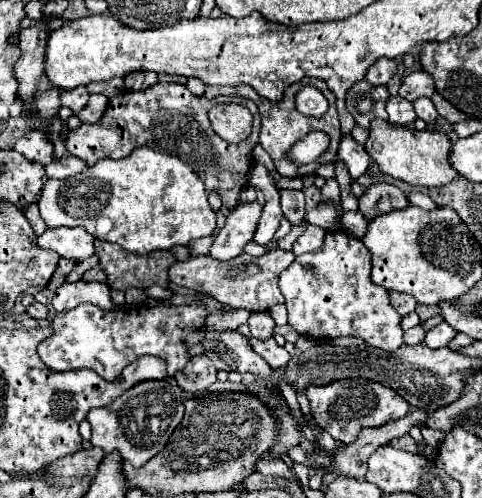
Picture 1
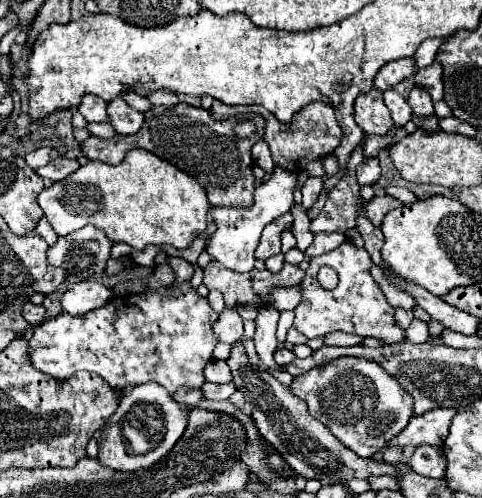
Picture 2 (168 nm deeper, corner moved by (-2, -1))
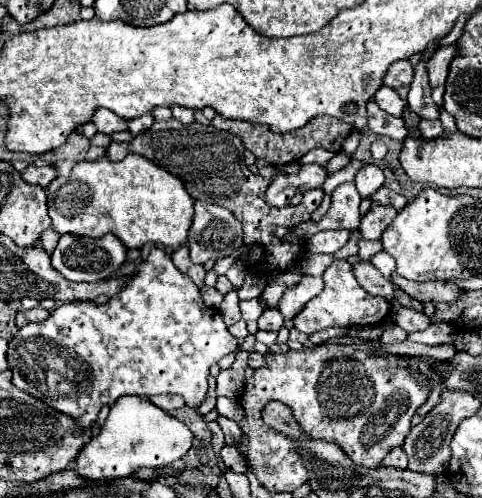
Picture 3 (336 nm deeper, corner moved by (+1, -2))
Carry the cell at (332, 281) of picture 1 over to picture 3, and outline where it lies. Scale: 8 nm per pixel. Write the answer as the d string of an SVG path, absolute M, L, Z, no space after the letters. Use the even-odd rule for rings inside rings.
M334 260L322 274L324 290L306 302L302 312L294 318L294 328L304 334L314 334L326 328L356 328L356 326L374 326L382 324L390 312L390 304L382 296L368 294L358 280L354 278L352 266L348 260Z

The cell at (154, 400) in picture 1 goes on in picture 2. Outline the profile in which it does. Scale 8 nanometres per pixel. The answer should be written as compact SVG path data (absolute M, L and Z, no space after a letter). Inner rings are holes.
M157 383L135 385L121 397L115 415L101 429L97 459L103 467L111 467L115 471L133 473L139 469L149 469L181 439L187 429L187 417L189 409L175 403L175 399Z

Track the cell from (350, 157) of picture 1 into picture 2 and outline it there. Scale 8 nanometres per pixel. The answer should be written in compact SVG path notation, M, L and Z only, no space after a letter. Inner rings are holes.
M367 159L357 165L357 181L361 185L373 185L381 177L381 167L377 159Z

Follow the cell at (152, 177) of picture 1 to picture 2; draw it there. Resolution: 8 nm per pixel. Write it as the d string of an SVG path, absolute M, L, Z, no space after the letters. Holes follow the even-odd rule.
M143 149L129 151L119 165L87 161L67 179L45 187L39 205L57 235L93 225L103 229L113 243L127 243L133 249L145 249L149 243L185 249L209 221L205 189L191 175Z

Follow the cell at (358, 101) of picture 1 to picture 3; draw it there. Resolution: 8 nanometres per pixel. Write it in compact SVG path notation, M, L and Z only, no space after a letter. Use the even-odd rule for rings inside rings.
M370 100L366 104L366 118L368 118L368 128L378 134L378 136L388 136L392 140L404 140L408 136L408 130L406 130L406 124L402 118L396 118L396 116L390 116L386 114L384 110L380 110L380 106Z

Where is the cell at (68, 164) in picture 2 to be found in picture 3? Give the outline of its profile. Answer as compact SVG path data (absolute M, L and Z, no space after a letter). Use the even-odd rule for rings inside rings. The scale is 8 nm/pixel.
M30 164L22 174L22 178L28 184L40 184L40 186L48 186L56 176L58 172L54 166L34 166L34 164Z

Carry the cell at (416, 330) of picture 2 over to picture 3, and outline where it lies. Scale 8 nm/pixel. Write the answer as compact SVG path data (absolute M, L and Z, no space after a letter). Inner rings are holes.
M402 308L402 310L396 314L396 324L410 334L410 332L426 330L432 322L430 322L430 318L428 318L426 314L422 314L422 312L416 312L416 310L410 310L410 308Z

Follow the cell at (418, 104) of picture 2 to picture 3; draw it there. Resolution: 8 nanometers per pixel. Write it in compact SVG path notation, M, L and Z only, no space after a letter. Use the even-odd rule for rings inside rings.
M438 42L428 44L428 48L424 50L424 60L414 68L414 80L412 80L410 92L408 92L410 110L416 112L420 118L426 118L426 120L436 120L438 118L438 106L430 98L432 90L428 86L428 76L426 76L426 60L434 54L436 48L438 48Z

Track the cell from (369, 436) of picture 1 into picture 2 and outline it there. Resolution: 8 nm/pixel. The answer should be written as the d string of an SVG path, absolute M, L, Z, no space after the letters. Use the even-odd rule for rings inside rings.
M439 407L433 411L427 411L421 417L413 417L409 425L391 441L391 445L431 445L441 447L449 435L449 423L455 417L457 409Z

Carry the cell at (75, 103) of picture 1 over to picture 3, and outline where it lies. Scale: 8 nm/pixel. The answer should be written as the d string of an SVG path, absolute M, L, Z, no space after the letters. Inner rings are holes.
M98 108L92 116L92 124L98 128L98 132L102 134L112 134L112 132L120 132L126 130L126 120L116 116L114 112L108 112L104 108Z

